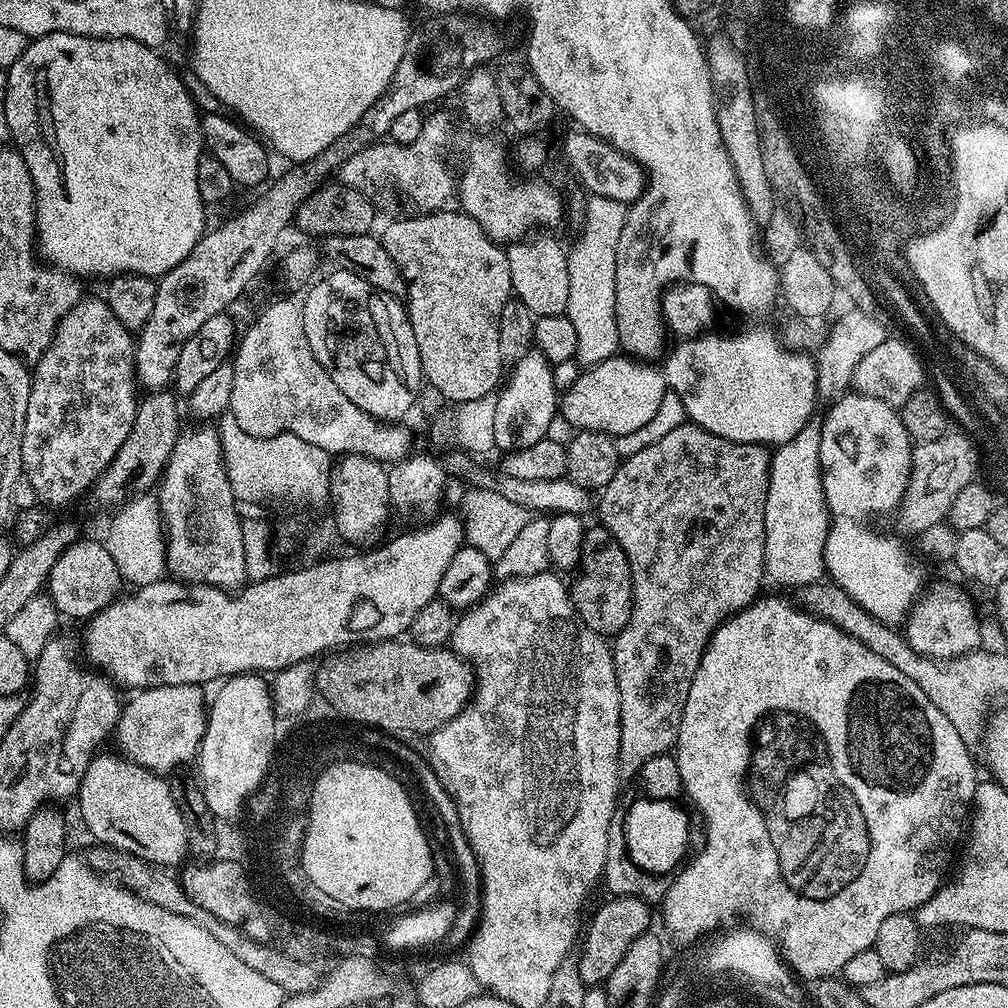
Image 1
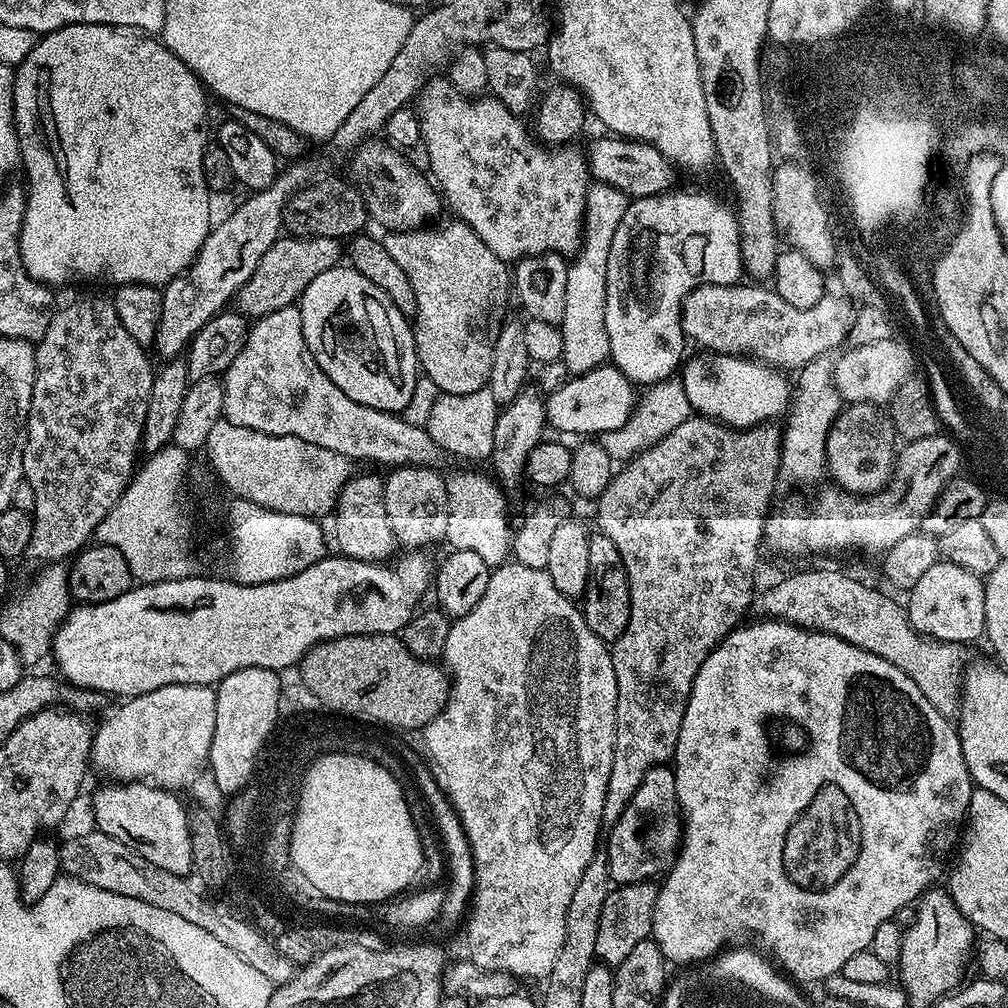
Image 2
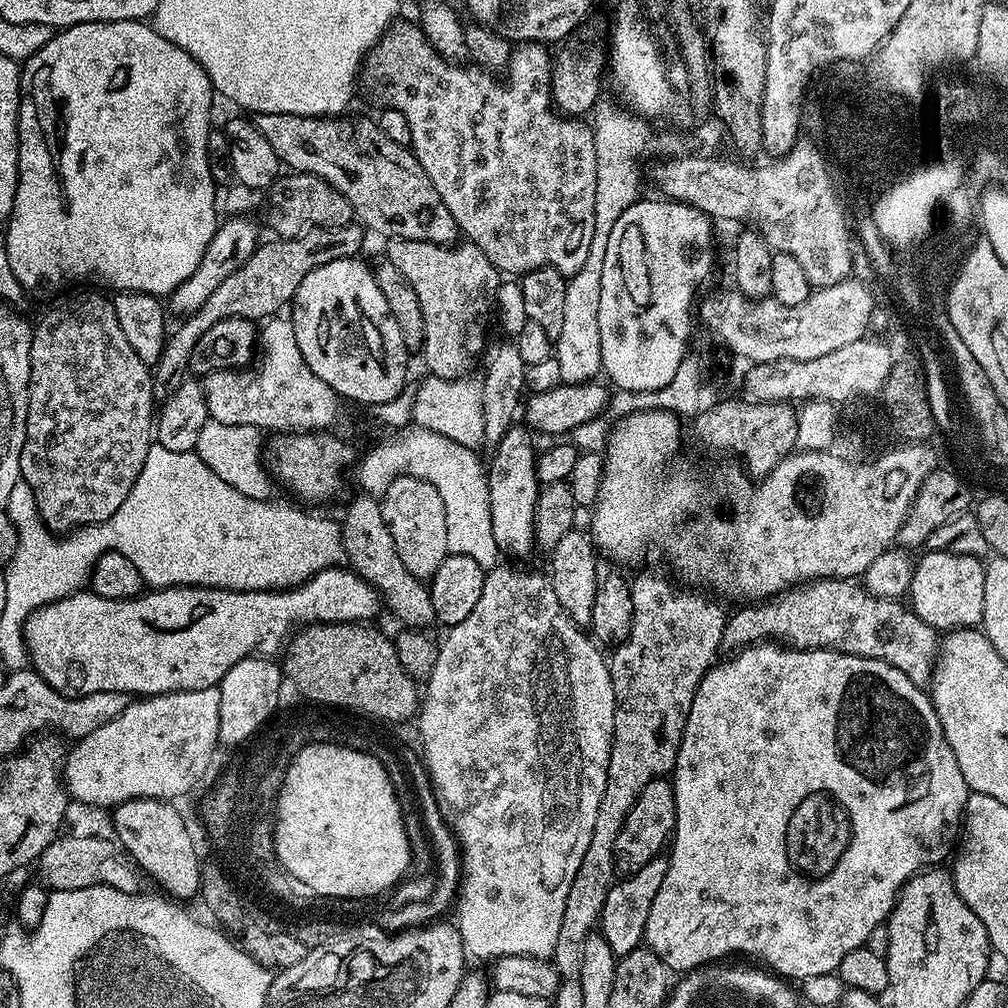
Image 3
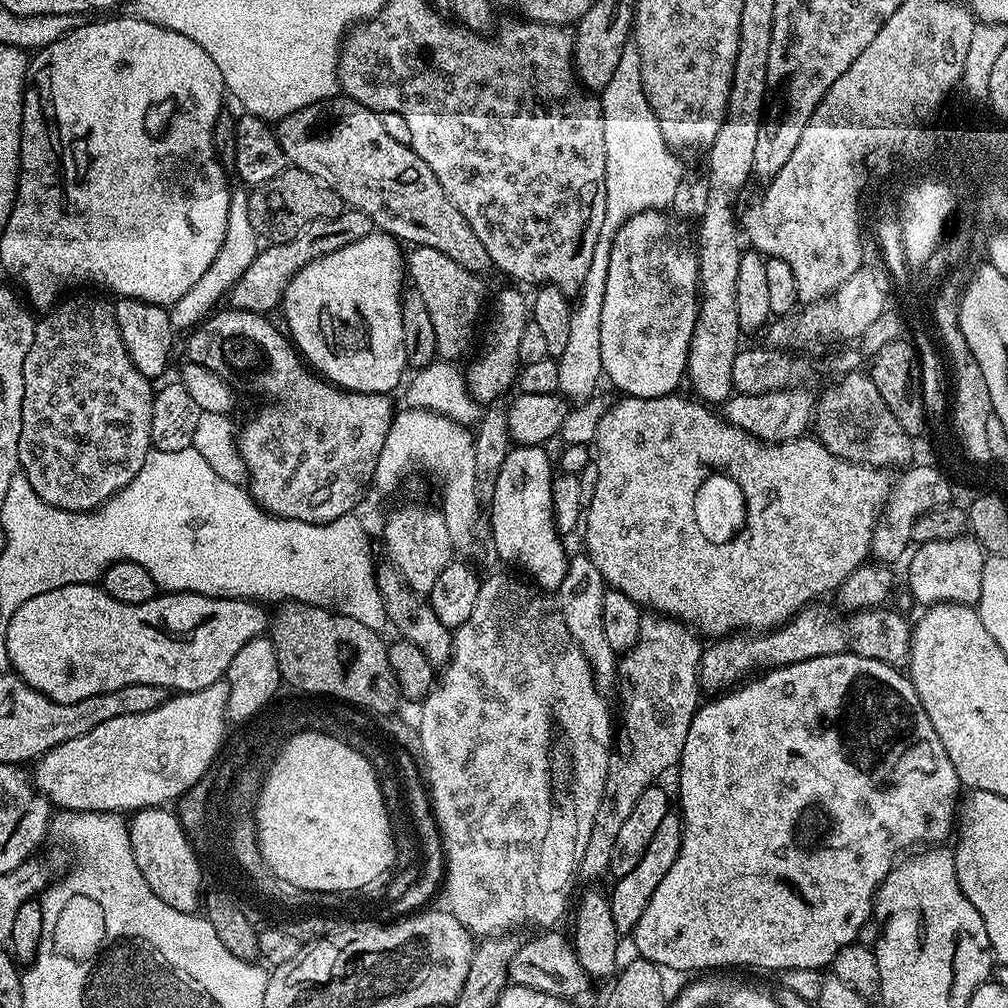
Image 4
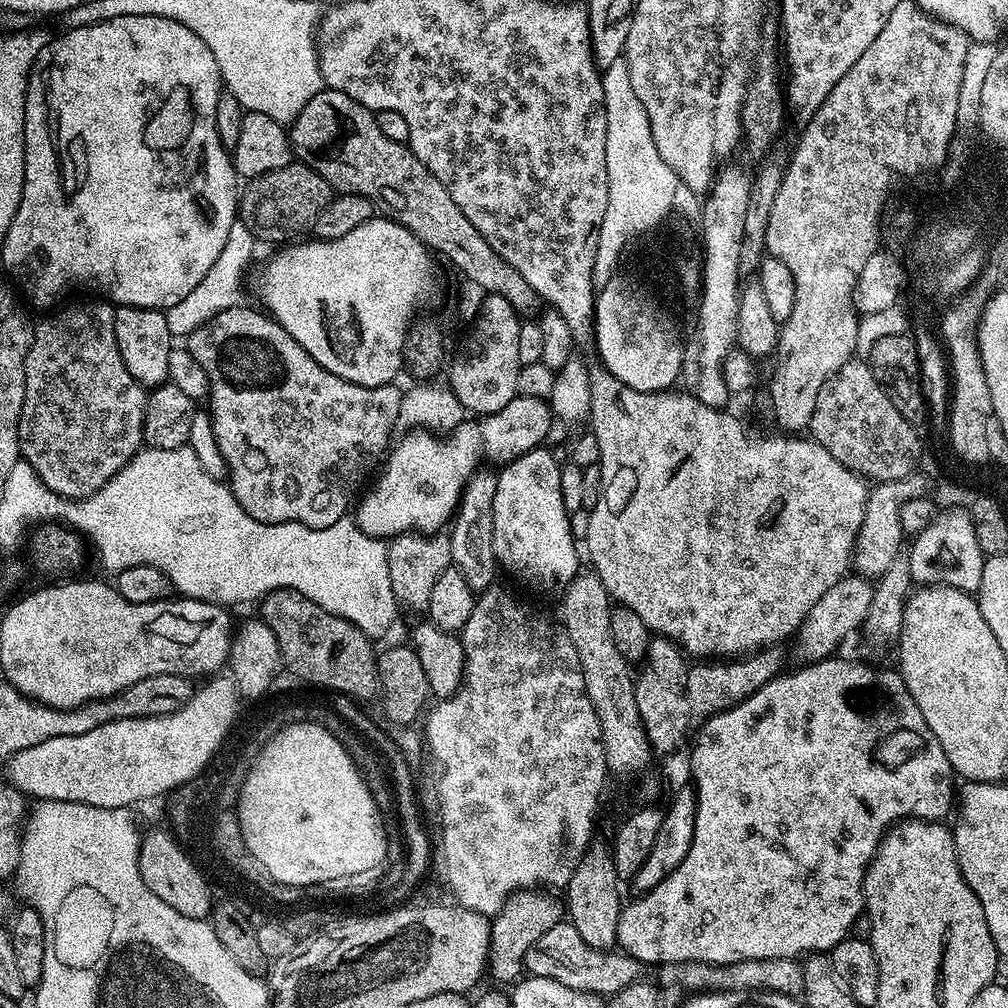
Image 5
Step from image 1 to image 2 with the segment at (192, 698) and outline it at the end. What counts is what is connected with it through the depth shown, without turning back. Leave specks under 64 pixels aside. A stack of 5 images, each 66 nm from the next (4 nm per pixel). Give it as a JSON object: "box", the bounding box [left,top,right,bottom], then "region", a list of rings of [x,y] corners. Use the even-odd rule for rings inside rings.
{"box":[90,684,216,790],"region":[[[171,684],[162,686],[162,690],[150,690],[150,694],[134,696],[123,701],[124,704],[113,716],[108,716],[101,722],[100,728],[95,729],[92,737],[92,755],[90,764],[93,769],[97,768],[102,775],[108,776],[112,782],[135,782],[138,784],[153,784],[156,788],[166,788],[169,790],[180,790],[176,788],[188,788],[200,775],[205,775],[208,768],[208,755],[210,754],[210,742],[214,738],[214,718],[216,717],[216,689],[203,684]]]}

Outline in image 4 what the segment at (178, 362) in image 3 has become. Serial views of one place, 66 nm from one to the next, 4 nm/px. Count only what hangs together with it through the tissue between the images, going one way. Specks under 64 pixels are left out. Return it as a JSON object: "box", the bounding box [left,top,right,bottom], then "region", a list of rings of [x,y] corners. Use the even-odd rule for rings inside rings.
{"box":[228,210,374,313],"region":[[[345,210],[333,220],[315,220],[299,232],[293,240],[285,240],[283,244],[269,243],[255,256],[254,262],[242,274],[228,293],[231,307],[244,309],[247,312],[271,313],[283,301],[288,284],[310,262],[322,258],[326,254],[334,254],[334,250],[342,250],[350,246],[350,242],[358,242],[358,238],[368,236],[374,230],[372,220],[366,214],[355,210]]]}

